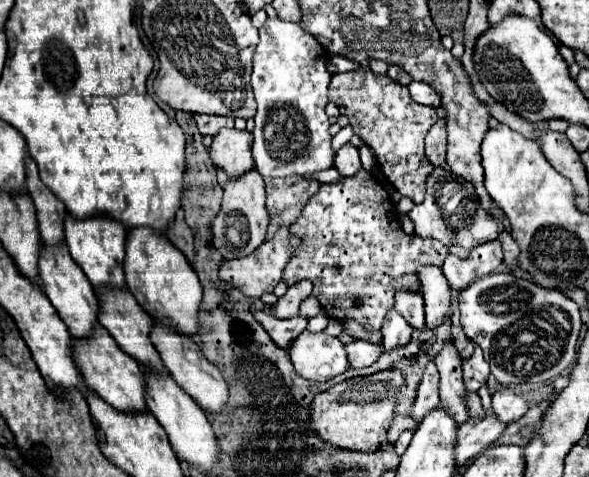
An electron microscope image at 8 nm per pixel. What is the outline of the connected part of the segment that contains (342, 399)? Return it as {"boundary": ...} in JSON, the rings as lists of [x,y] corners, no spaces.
{"boundary":[[[383,373],[369,377],[355,377],[331,387],[325,393],[317,393],[311,401],[311,427],[325,443],[373,453],[379,449],[379,429],[385,431],[385,423],[391,423],[395,411],[395,391],[389,391],[389,383],[383,381]]]}

